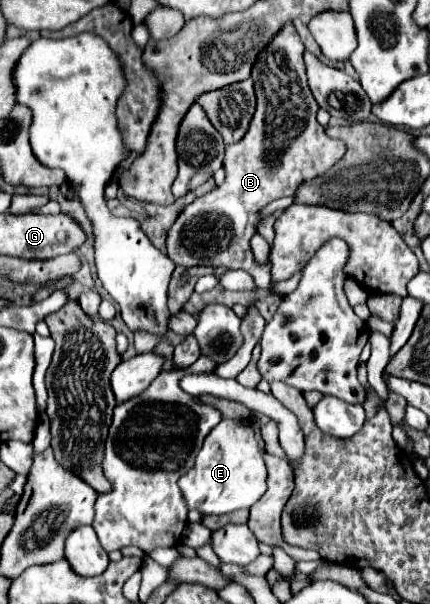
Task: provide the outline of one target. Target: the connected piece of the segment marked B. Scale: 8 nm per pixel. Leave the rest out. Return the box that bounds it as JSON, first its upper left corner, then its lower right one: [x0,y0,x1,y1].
[166,24,346,276]

